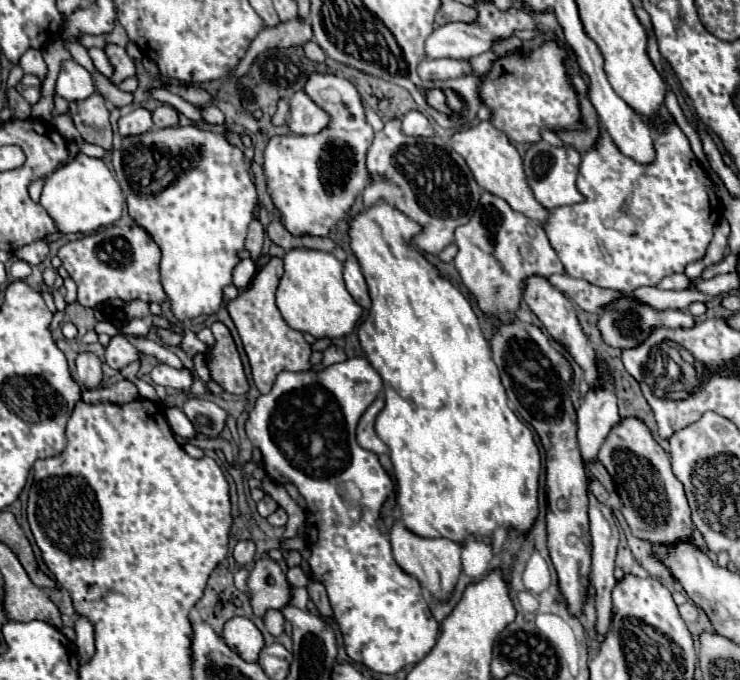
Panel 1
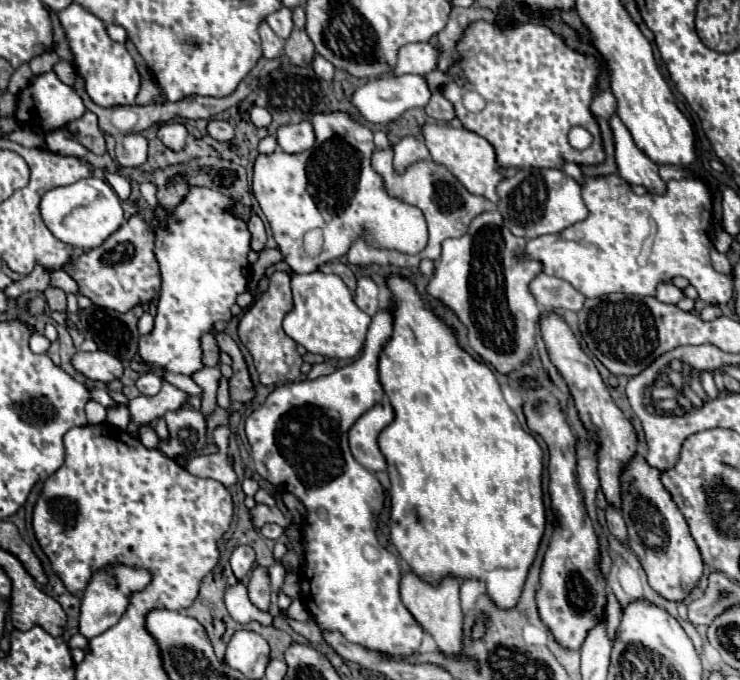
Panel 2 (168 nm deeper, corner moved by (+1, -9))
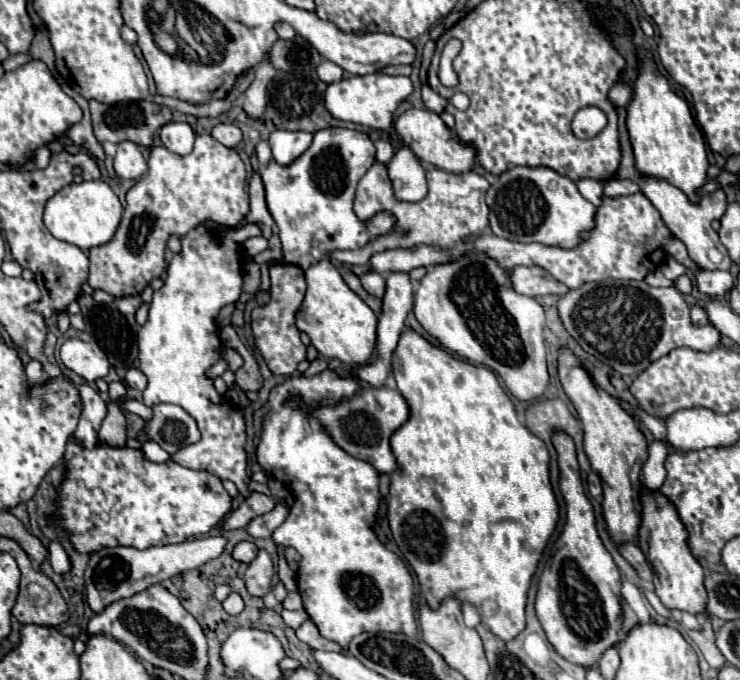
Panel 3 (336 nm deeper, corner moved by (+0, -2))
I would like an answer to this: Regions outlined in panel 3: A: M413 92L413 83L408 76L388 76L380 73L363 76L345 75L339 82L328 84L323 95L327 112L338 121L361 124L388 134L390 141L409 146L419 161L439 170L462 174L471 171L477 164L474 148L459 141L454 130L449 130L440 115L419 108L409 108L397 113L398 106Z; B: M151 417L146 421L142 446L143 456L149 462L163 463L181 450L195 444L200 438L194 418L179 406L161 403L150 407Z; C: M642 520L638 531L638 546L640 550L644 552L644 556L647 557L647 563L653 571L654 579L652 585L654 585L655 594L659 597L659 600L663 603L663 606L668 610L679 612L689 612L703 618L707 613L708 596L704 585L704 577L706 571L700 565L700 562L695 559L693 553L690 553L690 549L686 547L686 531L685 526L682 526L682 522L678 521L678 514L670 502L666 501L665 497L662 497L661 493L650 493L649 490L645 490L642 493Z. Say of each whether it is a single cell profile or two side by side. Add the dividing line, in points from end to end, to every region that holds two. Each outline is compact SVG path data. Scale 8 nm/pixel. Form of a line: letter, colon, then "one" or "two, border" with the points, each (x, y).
A: two, border (397, 113), (393, 117), (391, 125), (400, 141)
B: two, border (145, 439), (156, 442), (170, 456)
C: one

